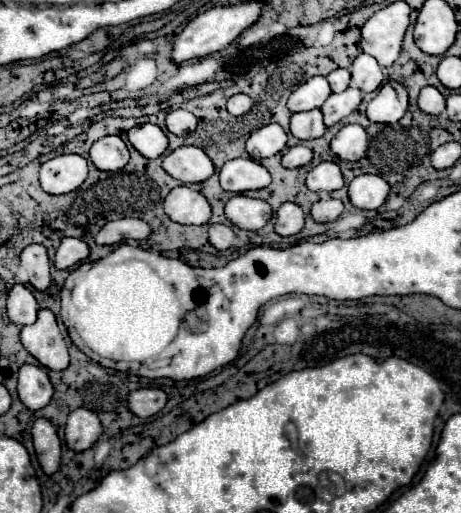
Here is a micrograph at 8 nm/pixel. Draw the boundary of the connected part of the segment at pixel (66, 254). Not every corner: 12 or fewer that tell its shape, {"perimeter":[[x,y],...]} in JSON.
{"perimeter":[[64,237],[56,249],[56,269],[84,261],[90,249],[82,239]]}

